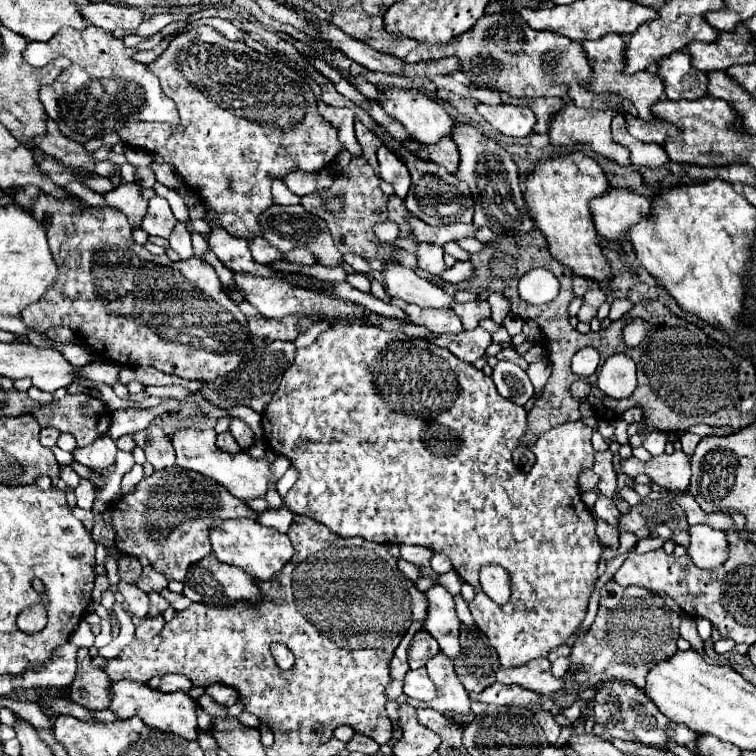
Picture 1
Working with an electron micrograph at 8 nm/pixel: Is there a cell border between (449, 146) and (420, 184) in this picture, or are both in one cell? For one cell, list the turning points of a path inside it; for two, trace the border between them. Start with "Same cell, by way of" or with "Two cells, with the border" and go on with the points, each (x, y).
Two cells, with the border (407, 154), (413, 153), (419, 158), (439, 163), (442, 167), (446, 168), (446, 171), (455, 175)

